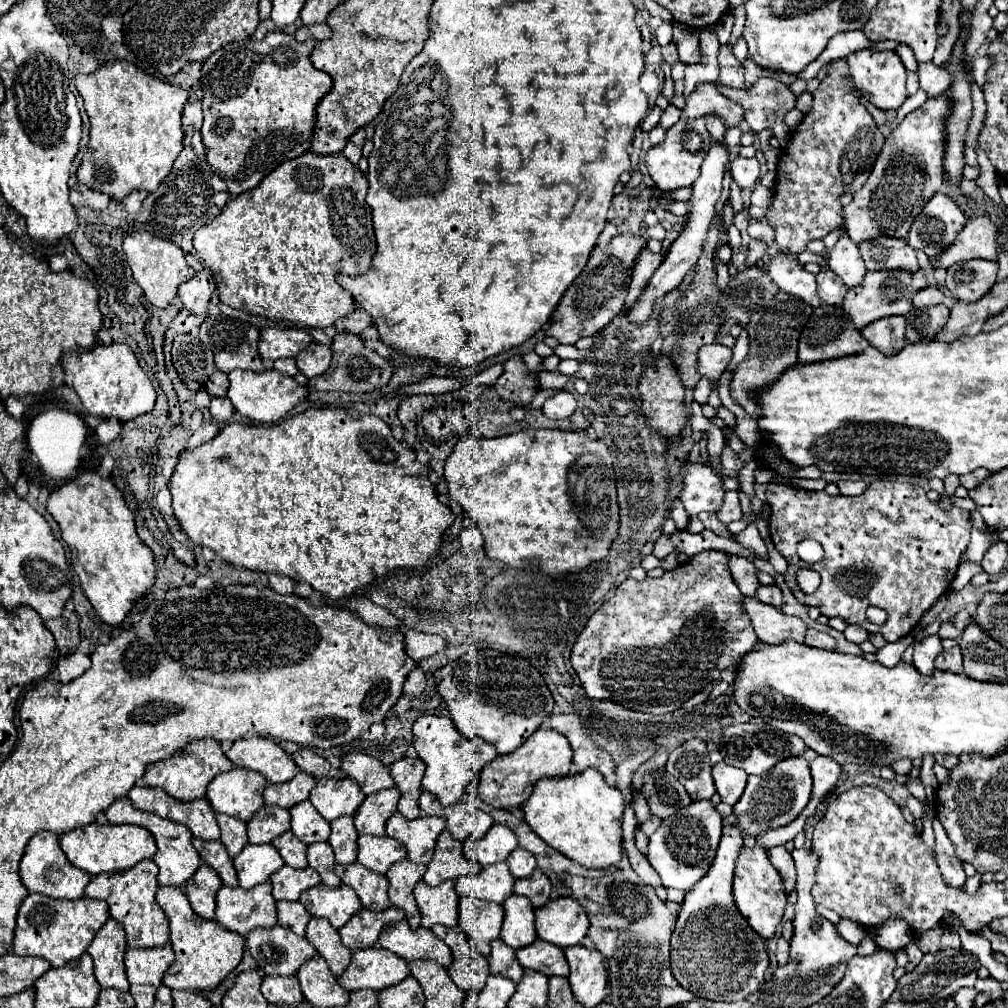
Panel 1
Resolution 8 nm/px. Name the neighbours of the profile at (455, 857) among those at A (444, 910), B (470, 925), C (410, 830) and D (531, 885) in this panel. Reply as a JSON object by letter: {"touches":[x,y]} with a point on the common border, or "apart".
{"A":{"touches":[438,884]},"B":"apart","C":{"touches":[434,846]},"D":"apart"}

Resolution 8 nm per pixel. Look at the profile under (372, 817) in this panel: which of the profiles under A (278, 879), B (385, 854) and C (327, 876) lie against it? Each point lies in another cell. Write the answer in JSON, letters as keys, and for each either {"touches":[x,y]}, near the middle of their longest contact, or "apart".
{"A":"apart","B":{"touches":[372,835]},"C":"apart"}

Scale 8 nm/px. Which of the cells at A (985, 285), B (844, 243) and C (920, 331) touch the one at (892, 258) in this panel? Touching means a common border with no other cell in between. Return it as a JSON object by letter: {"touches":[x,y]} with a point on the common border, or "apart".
{"A":"apart","B":{"touches":[861,257]},"C":"apart"}

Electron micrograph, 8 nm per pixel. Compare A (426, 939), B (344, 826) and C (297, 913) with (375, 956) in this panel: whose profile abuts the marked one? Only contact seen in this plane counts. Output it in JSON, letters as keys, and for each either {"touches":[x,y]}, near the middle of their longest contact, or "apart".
{"A":{"touches":[393,952]},"B":"apart","C":"apart"}

